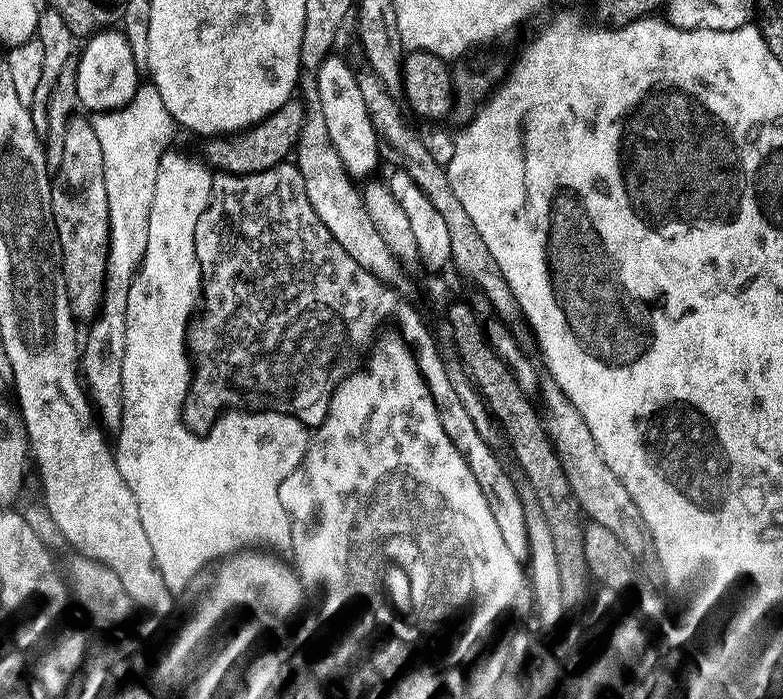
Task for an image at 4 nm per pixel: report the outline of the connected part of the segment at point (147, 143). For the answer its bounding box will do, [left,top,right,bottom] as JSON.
[91,82,178,162]

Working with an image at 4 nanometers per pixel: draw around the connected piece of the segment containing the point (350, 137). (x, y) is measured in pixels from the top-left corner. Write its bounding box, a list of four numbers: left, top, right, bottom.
[314,55,380,177]

